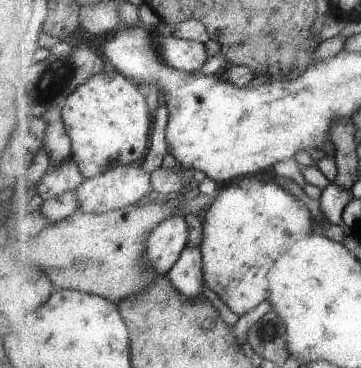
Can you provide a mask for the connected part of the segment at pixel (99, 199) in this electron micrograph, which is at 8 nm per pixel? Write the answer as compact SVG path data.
M120 165L97 177L86 179L77 188L79 210L87 212L87 214L97 214L121 209L135 205L141 198L147 196L152 191L155 191L155 188L153 188L151 173L145 172L141 166Z

